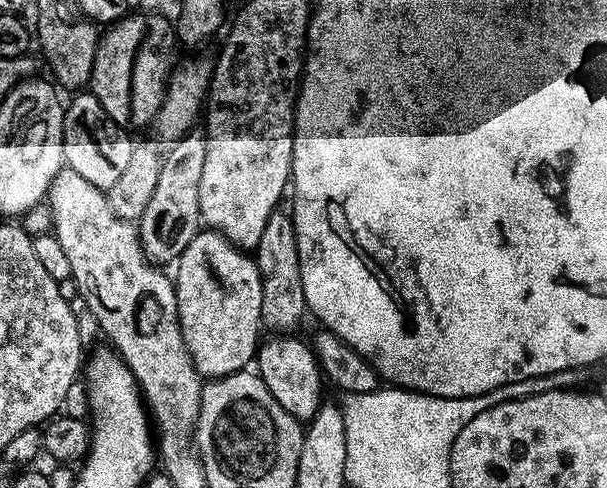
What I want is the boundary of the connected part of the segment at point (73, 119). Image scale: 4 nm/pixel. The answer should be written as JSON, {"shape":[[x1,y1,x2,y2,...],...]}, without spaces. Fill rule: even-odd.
{"shape":[[78,93,71,99,74,100,65,104,62,117,62,157,65,166,76,169,84,181,92,181,92,185,105,192,127,167,136,146,135,140,130,140,131,132,127,128,117,127,111,121,93,93]]}

